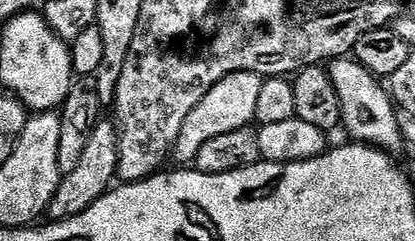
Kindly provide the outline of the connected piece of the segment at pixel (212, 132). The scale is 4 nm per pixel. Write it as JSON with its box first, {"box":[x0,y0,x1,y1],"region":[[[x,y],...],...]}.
{"box":[173,73,263,163],"region":[[[233,73],[216,83],[196,107],[192,107],[192,115],[184,119],[184,127],[180,131],[180,139],[176,139],[173,160],[178,163],[193,163],[196,155],[200,155],[200,147],[208,143],[208,139],[216,139],[216,135],[228,135],[228,131],[240,131],[254,121],[256,102],[260,96],[263,78],[257,73]]]}

